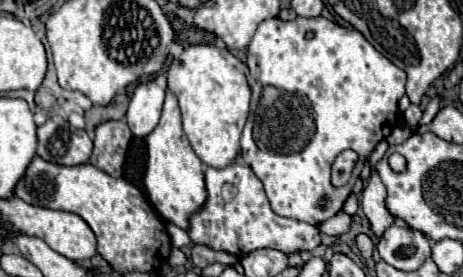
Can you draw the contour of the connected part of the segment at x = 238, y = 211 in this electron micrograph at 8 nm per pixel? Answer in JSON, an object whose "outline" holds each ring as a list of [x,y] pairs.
{"outline":[[[229,164],[227,168],[207,168],[205,170],[207,200],[199,212],[189,218],[189,238],[193,244],[205,244],[213,250],[223,250],[233,256],[243,258],[245,254],[259,248],[277,248],[285,254],[295,250],[309,252],[319,246],[319,228],[293,218],[277,216],[265,196],[263,184],[253,174],[249,166]]]}

